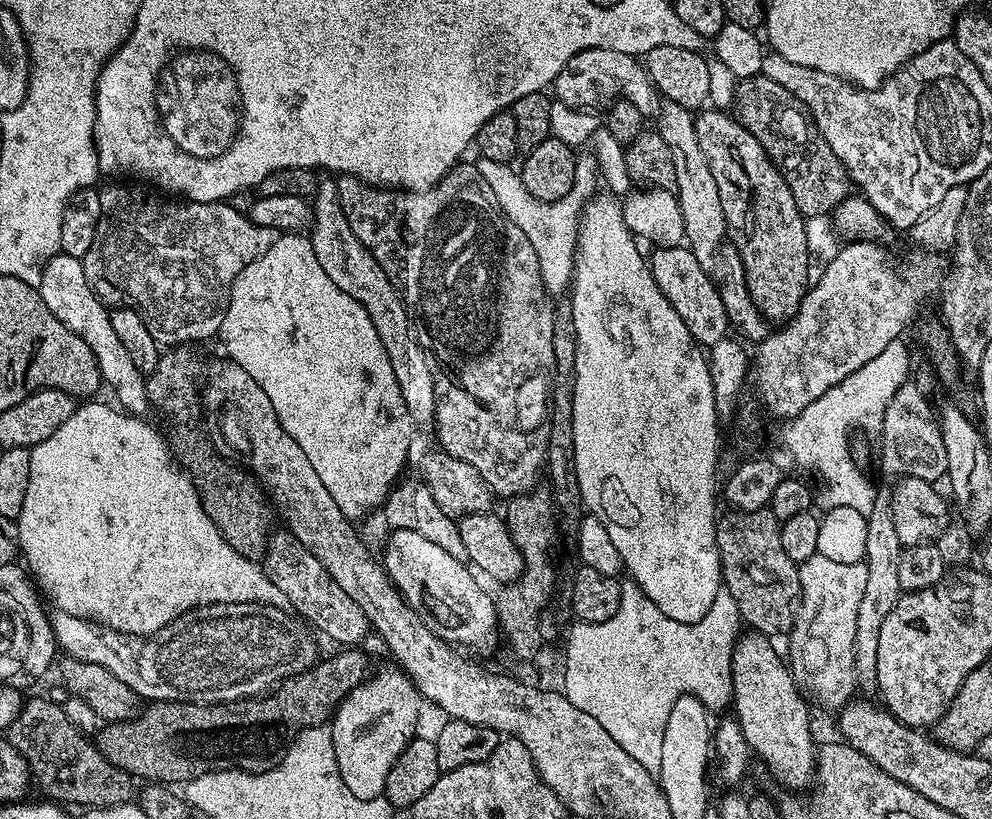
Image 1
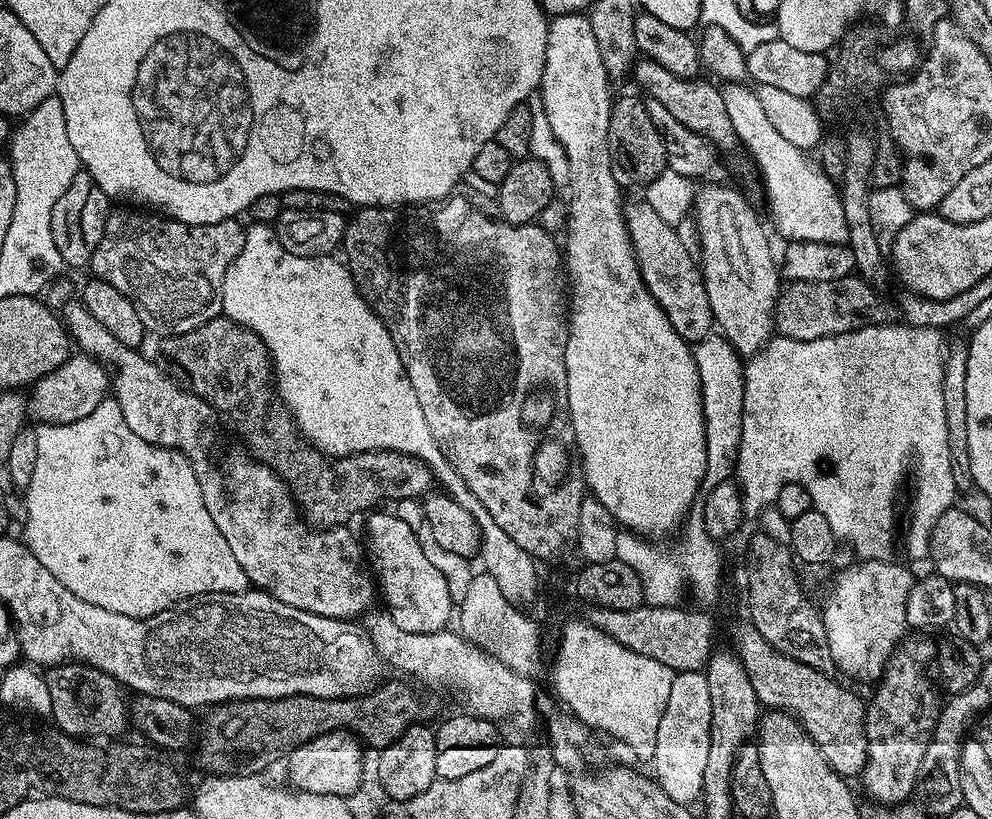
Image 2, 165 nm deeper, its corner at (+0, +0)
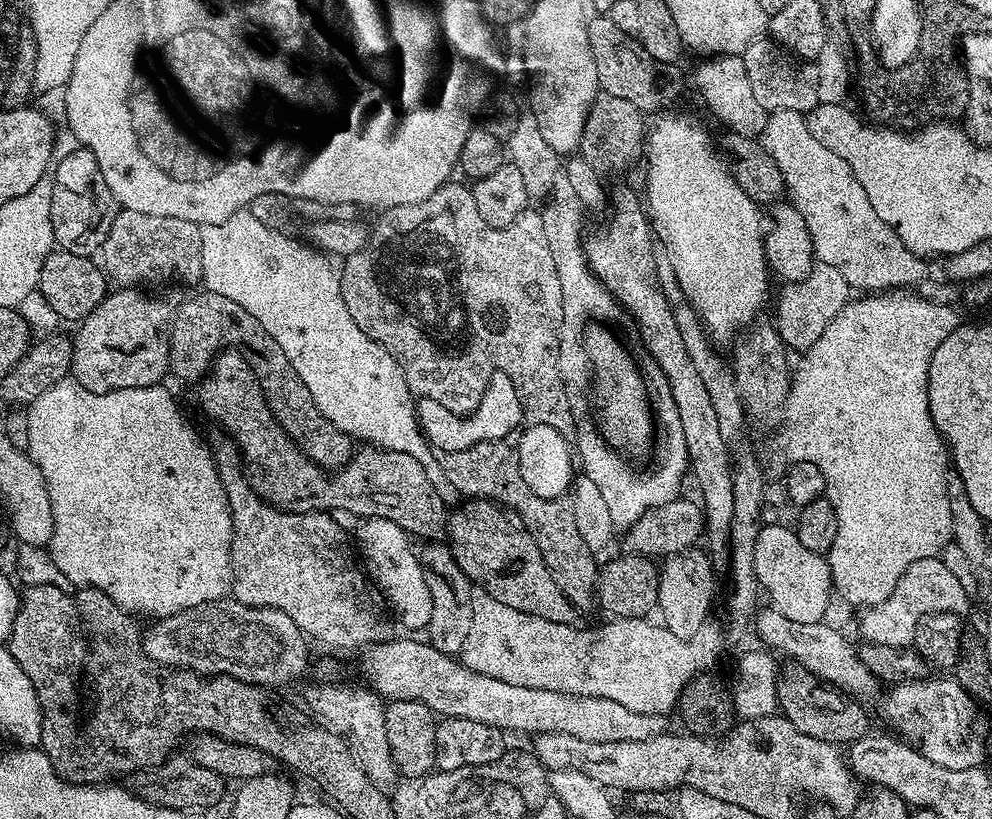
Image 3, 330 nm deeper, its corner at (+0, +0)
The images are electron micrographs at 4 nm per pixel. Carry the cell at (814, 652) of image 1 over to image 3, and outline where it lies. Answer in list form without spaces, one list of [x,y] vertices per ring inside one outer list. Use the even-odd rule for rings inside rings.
[[[931,556],[914,562],[902,574],[898,586],[886,598],[886,602],[871,605],[859,613],[860,632],[869,644],[882,646],[909,647],[916,639],[916,627],[926,616],[933,616],[939,612],[955,612],[964,614],[968,608],[970,593],[964,589],[962,582],[946,570],[943,559]]]

